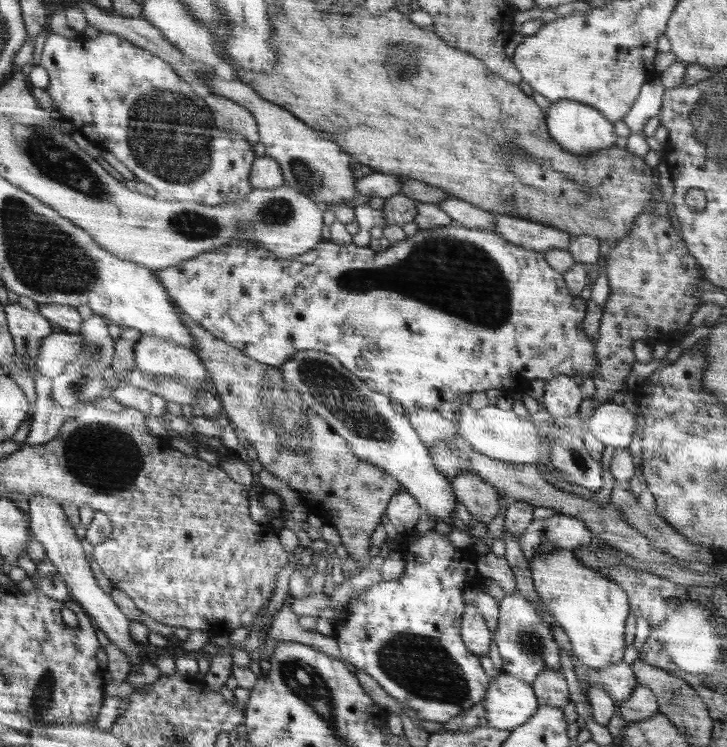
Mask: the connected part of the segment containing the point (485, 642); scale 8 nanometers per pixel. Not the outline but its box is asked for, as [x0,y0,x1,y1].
[461,603,490,655]

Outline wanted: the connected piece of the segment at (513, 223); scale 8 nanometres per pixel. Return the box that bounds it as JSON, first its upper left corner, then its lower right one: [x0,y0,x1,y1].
[493,213,574,251]

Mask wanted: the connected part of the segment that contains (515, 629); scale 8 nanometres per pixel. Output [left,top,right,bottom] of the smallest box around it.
[495,592,560,684]

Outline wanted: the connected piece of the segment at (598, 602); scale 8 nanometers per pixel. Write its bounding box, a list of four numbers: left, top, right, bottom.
[527,547,628,669]

